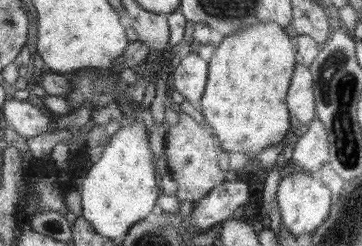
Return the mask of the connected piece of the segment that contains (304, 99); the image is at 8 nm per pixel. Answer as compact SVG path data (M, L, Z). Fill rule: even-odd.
M297 60L290 79L286 104L288 105L291 117L308 125L313 123L315 118L313 86L314 81L310 69Z

